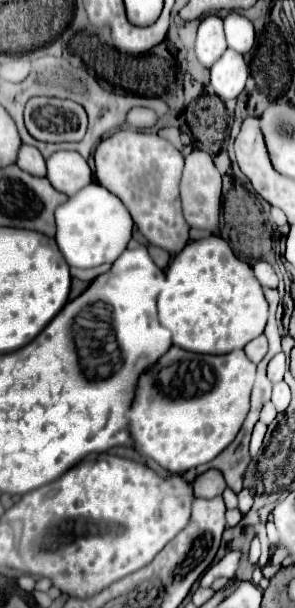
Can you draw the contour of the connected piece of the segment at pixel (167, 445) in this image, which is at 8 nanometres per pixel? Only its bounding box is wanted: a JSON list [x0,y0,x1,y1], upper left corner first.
[129,347,255,475]

